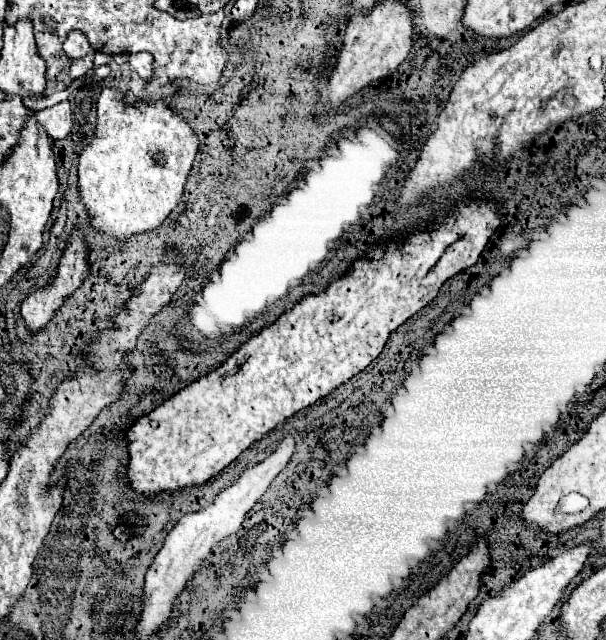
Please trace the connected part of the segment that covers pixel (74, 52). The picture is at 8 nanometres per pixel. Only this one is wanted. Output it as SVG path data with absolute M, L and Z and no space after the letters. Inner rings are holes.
M72 30L64 42L64 52L70 58L82 58L86 54L94 54L96 50L92 50L92 44L84 38L84 34L80 34L80 30Z

